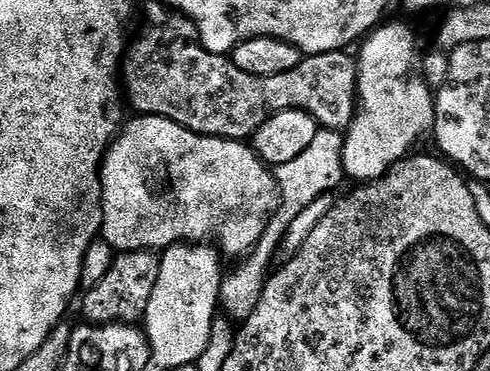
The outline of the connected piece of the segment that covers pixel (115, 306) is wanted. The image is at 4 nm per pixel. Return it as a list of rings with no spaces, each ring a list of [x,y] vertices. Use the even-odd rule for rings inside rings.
[[[153,250],[116,253],[113,268],[103,277],[97,288],[86,291],[83,298],[83,314],[88,323],[110,324],[121,322],[135,324],[147,313],[149,296],[153,296],[153,288],[157,288],[160,255]],[[139,318],[139,319],[138,319]]]

